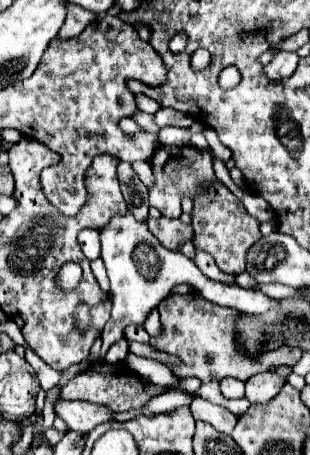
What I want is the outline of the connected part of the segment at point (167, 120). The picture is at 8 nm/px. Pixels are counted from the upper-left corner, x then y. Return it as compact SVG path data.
M161 108L157 114L155 114L155 122L159 126L177 126L177 128L191 128L193 124L193 118L173 110L173 108Z

